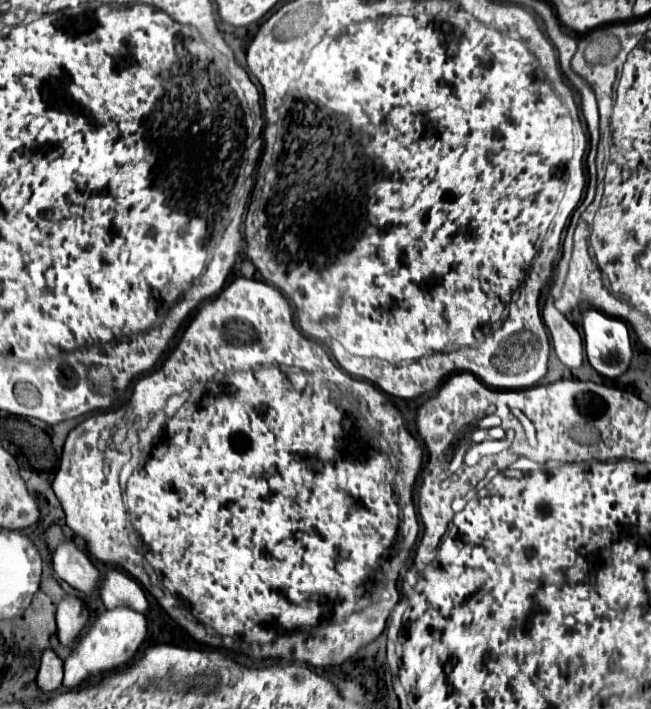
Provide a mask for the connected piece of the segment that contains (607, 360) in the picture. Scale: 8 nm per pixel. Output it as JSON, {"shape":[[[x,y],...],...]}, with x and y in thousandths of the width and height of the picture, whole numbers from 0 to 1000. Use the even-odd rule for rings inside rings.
{"shape":[[[906,434],[897,440],[897,488],[909,519],[931,530],[955,530],[971,508],[965,460],[928,440]]]}

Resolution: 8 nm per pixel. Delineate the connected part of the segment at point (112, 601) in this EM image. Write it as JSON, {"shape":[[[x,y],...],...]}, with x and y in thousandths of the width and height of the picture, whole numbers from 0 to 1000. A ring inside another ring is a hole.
{"shape":[[[169,804],[154,827],[154,843],[166,860],[175,855],[200,855],[203,860],[224,863],[227,846],[215,824],[190,807]]]}

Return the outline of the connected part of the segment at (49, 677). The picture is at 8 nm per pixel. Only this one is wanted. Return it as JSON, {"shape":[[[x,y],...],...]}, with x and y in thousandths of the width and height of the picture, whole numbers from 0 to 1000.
{"shape":[[[68,917],[65,937],[58,945],[58,970],[65,976],[83,976],[95,968],[95,931],[83,922],[83,917]]]}

